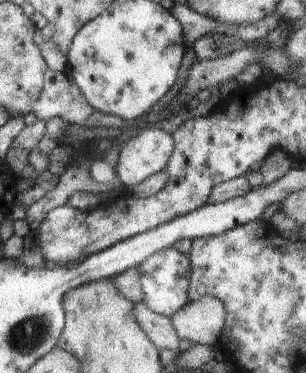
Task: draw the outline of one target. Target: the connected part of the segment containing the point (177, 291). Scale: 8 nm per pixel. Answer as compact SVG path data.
M169 247L148 256L137 268L140 272L140 287L143 304L154 313L171 318L188 300L191 265L186 254Z

